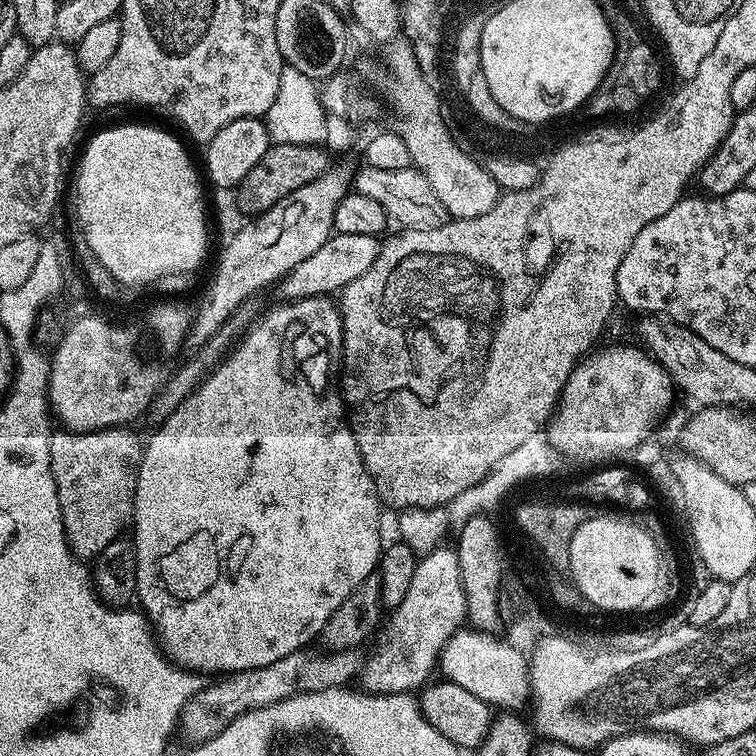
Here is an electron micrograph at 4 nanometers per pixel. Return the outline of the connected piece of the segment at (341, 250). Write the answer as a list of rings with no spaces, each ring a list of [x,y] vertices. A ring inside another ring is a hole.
[[[336,232],[315,254],[310,254],[310,258],[306,258],[306,262],[298,262],[298,266],[294,266],[294,270],[290,270],[287,276],[279,281],[278,289],[280,288],[281,294],[284,295],[283,299],[288,302],[305,300],[307,296],[331,297],[333,294],[339,294],[343,292],[347,284],[354,282],[356,278],[362,278],[362,274],[366,274],[366,270],[370,270],[370,266],[374,266],[380,253],[380,245],[381,241],[374,236]]]

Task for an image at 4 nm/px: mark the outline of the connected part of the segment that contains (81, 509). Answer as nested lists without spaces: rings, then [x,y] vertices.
[[[121,426],[100,428],[97,432],[59,430],[50,435],[50,462],[64,533],[72,552],[81,561],[95,561],[110,542],[125,535],[124,527],[129,527],[136,501],[138,470],[145,450],[142,440],[132,430]]]

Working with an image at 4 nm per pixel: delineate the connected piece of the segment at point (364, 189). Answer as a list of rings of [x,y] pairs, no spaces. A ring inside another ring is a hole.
[[[360,166],[354,172],[354,191],[366,194],[366,198],[378,202],[386,210],[389,221],[404,230],[434,230],[448,223],[450,217],[446,206],[434,194],[434,186],[426,182],[426,174],[416,168],[406,170],[378,170],[375,166]]]

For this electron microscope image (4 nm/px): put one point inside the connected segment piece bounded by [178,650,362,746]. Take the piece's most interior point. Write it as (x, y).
(204, 716)

